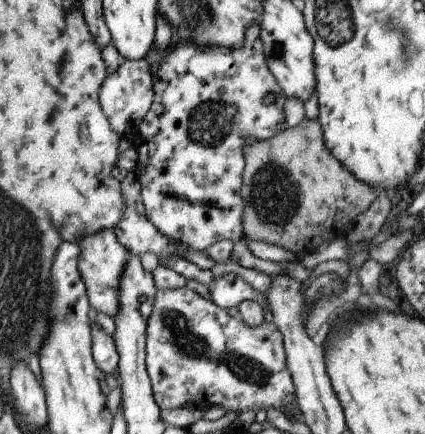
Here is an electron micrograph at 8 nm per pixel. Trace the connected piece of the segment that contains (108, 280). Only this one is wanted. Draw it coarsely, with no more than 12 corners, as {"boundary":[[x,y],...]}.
{"boundary":[[114,229],[79,238],[78,272],[98,312],[119,314],[130,252]]}

